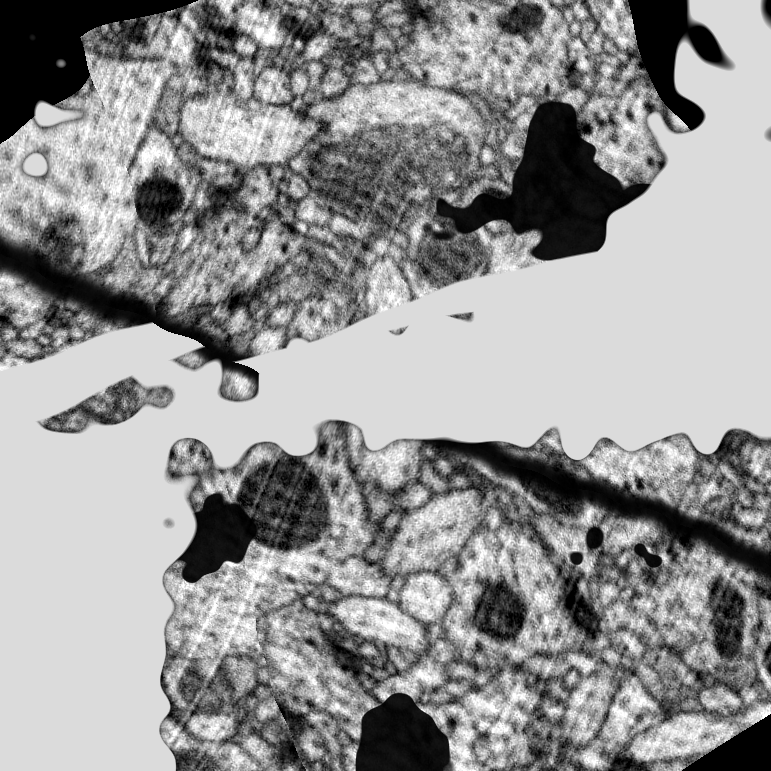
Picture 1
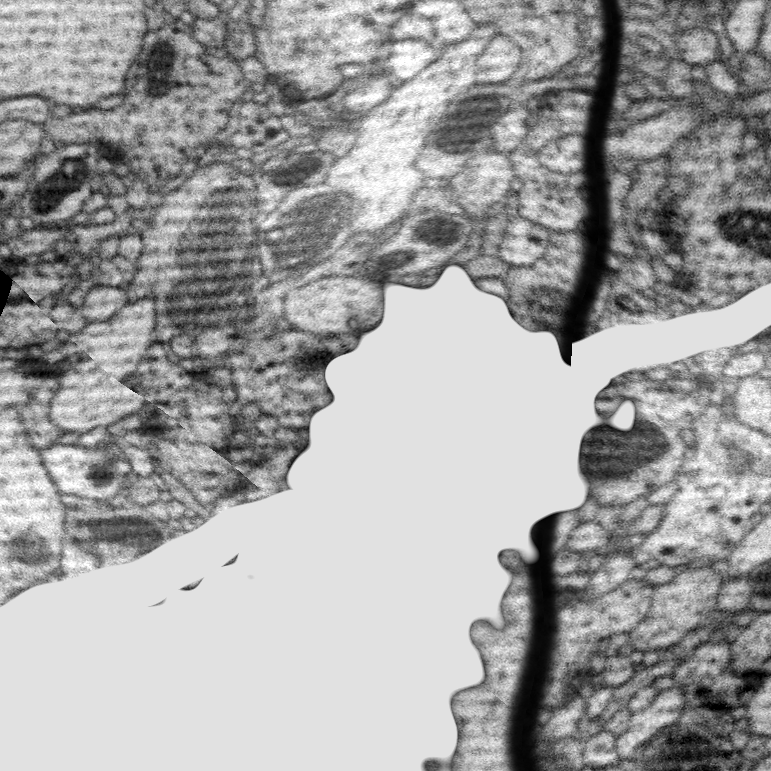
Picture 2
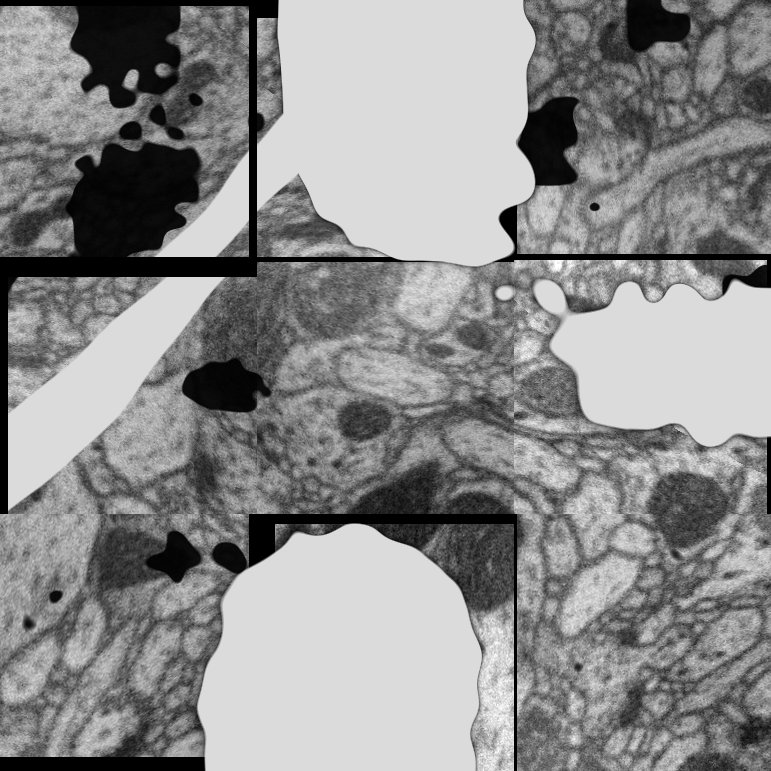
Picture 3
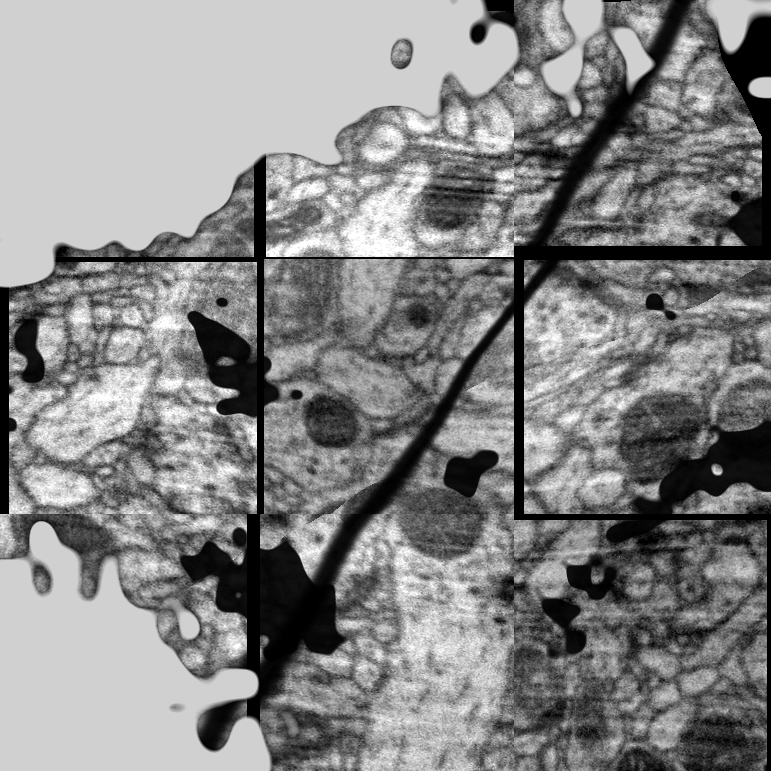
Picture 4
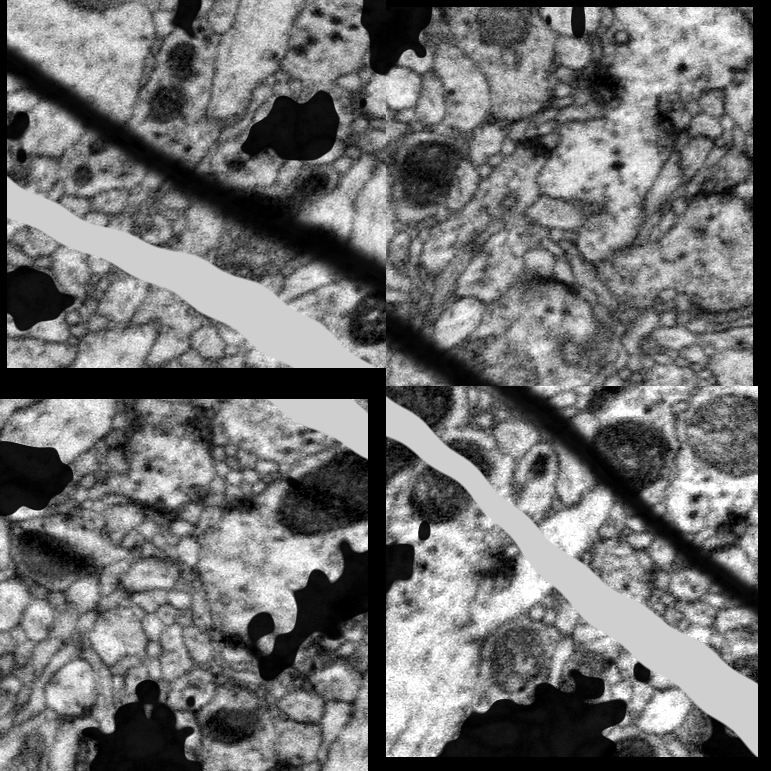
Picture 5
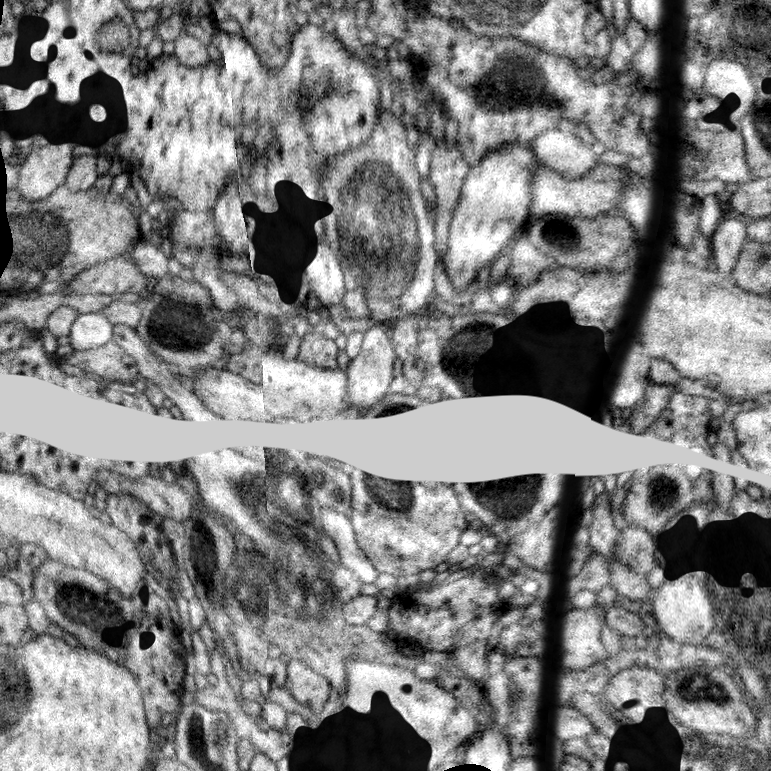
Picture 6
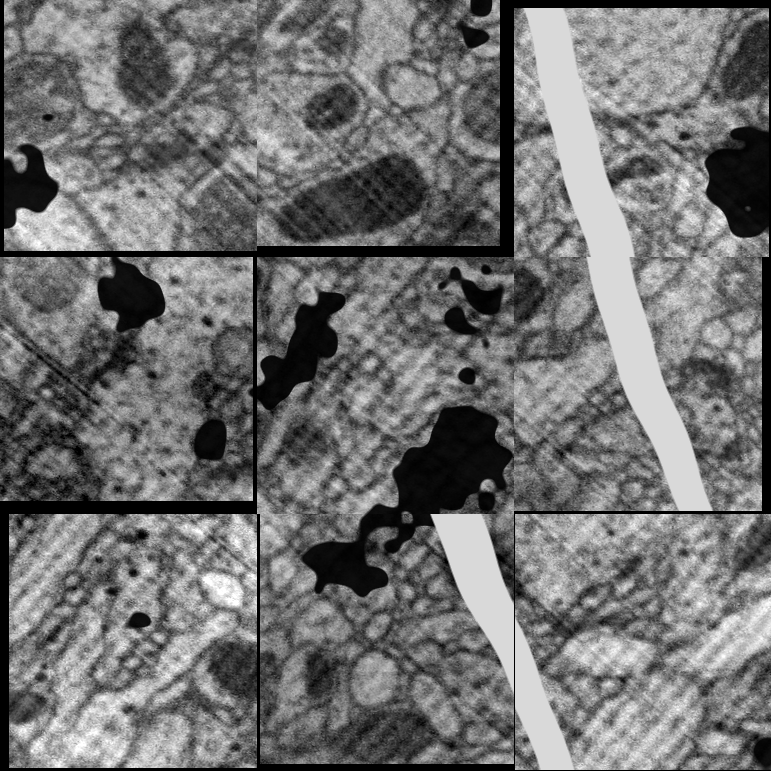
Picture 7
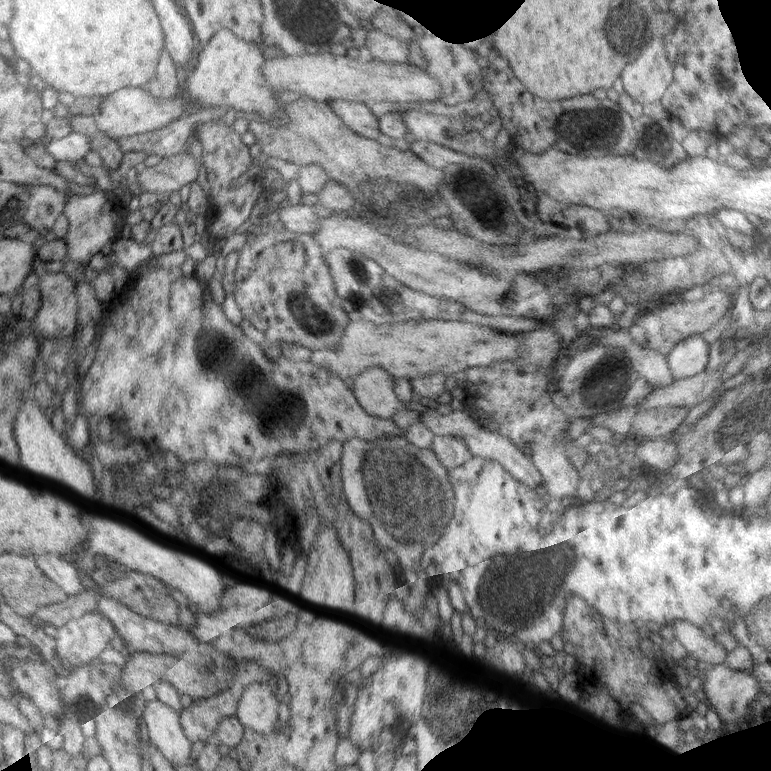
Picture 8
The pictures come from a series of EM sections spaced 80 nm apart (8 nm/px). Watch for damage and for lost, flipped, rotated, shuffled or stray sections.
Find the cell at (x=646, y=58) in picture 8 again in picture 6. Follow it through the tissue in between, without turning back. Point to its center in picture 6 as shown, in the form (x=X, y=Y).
(x=5, y=626)

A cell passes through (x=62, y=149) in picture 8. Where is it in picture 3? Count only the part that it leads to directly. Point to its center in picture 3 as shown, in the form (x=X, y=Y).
(x=83, y=643)

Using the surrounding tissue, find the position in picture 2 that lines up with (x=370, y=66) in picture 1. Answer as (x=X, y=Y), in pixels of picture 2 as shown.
(x=137, y=215)

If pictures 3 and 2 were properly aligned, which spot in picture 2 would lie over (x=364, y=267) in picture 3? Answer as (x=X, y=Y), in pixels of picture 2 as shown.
(x=314, y=212)

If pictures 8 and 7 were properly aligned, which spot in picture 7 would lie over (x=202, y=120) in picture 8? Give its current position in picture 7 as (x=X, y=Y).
(x=562, y=446)

